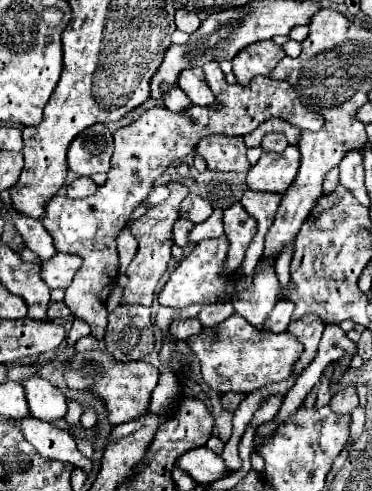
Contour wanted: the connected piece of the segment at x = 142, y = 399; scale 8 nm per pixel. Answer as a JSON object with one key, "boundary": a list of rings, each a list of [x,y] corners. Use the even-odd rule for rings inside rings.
{"boundary":[[[94,350],[86,354],[72,354],[68,360],[68,372],[66,372],[66,384],[70,388],[92,388],[98,396],[104,398],[108,408],[108,420],[116,424],[124,424],[130,420],[140,418],[148,410],[150,394],[158,382],[158,368],[146,362],[116,362],[112,354],[106,350]]]}

